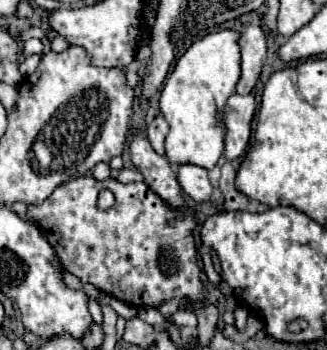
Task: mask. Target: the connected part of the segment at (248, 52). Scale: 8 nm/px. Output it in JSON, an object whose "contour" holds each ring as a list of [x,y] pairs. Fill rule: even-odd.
{"contour":[[[255,25],[245,27],[239,37],[239,47],[241,47],[241,79],[237,83],[237,93],[247,95],[255,89],[263,71],[263,59],[267,55],[265,31]]]}

